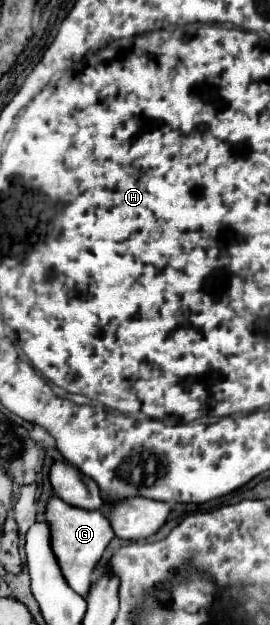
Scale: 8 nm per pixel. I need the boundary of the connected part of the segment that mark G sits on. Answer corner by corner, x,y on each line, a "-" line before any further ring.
51,496
45,506
45,522
51,524
51,548
57,556
61,572
67,584
81,596
87,594
91,586
91,574
99,558
103,556
107,544
115,538
111,524
107,522
105,514
99,510
81,510
75,506
65,504
57,496

